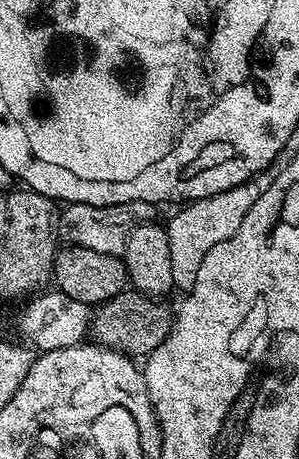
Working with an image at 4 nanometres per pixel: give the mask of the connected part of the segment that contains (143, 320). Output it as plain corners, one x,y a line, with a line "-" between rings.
121,292
92,313
92,339
104,347
122,352
124,356
144,358
159,346
159,342
163,342
163,338
167,338
173,325
174,313
165,303
164,299
147,296
144,292

